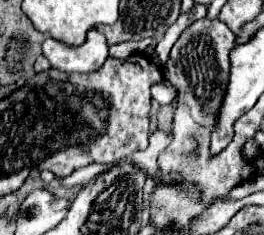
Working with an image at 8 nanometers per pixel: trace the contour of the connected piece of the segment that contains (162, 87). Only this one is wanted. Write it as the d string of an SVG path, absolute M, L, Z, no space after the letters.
M162 78L158 84L152 86L152 98L158 102L158 104L170 104L176 96L176 88L166 80Z

